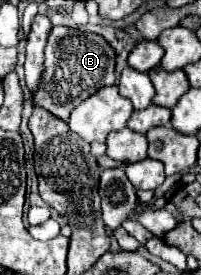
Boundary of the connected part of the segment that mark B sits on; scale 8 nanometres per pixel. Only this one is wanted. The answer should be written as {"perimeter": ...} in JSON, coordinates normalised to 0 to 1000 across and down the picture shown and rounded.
{"perimeter":[[[264,98],[244,156],[224,178],[224,251],[204,302],[164,338],[164,382],[234,396],[254,418],[343,440],[353,404],[493,324],[572,302],[572,185],[562,171],[483,120],[353,105],[353,98]]]}

